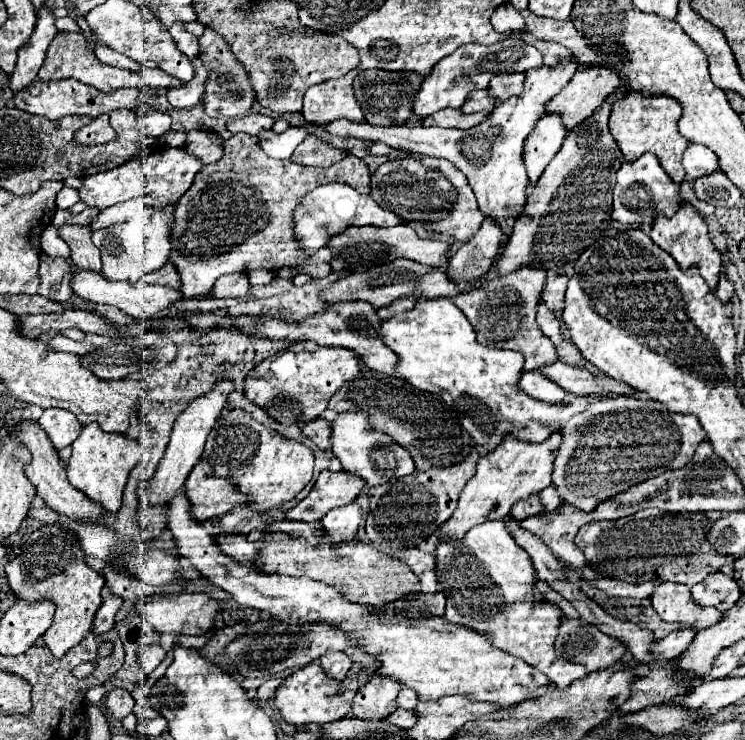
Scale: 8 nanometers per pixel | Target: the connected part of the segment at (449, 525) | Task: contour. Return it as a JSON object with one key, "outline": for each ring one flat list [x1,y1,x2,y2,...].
{"outline":[[550,433,548,439,542,443,530,443,530,441,516,441,516,437,506,435,504,441,490,453,478,459,476,463,476,475,466,483,458,507,452,513,452,517,440,527,440,539,444,537,464,537,464,533,488,519,504,519,510,515,510,507,518,499,526,499,530,493,542,491,552,483,552,463,558,455,558,447,562,445,564,437,560,433]]}

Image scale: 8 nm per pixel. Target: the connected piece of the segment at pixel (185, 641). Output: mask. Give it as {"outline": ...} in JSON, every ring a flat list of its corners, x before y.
{"outline":[[213,628,208,633,201,636,178,634,175,635,174,645,182,645,183,647,196,647,196,649,200,649,205,644,207,644,213,633,215,633,216,631,217,629]]}

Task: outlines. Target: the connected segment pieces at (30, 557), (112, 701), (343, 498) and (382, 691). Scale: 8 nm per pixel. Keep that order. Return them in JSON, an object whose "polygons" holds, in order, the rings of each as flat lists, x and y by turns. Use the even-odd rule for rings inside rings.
{"polygons":[[[52,523,32,531,22,545,22,557,16,557,6,565,8,583,18,599,52,599,56,603,52,627,44,633,44,643,54,657,62,657,92,631,94,613,102,605,100,591,104,587,104,577,88,567,84,559,86,553,78,535,70,527]],[[114,687,110,693,108,693,108,699,106,699,106,707,108,707,108,713,112,713,114,717,118,719,124,719,132,707,134,707,134,699,128,691,120,689,120,687]],[[320,471,318,481,314,483,308,497,304,497,294,509,286,511,286,519,294,521,320,521,330,509,352,503,360,491,364,489,364,481,360,477,350,475,346,471]],[[374,675,364,689,360,689,352,701,350,717,358,719,386,719,390,713,396,711,396,697,402,689,402,683,384,677,384,675]]]}

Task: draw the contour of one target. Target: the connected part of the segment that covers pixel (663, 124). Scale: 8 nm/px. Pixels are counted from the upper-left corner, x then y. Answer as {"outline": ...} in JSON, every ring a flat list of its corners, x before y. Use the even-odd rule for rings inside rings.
{"outline":[[632,91,622,101,616,101,610,115,610,129,626,161,634,161,642,153,650,151,660,159,660,165,670,175,670,179,680,185,686,175,682,167,682,153,688,147,688,139,678,133,680,115,682,115,682,107,674,97,646,95,644,91]]}

